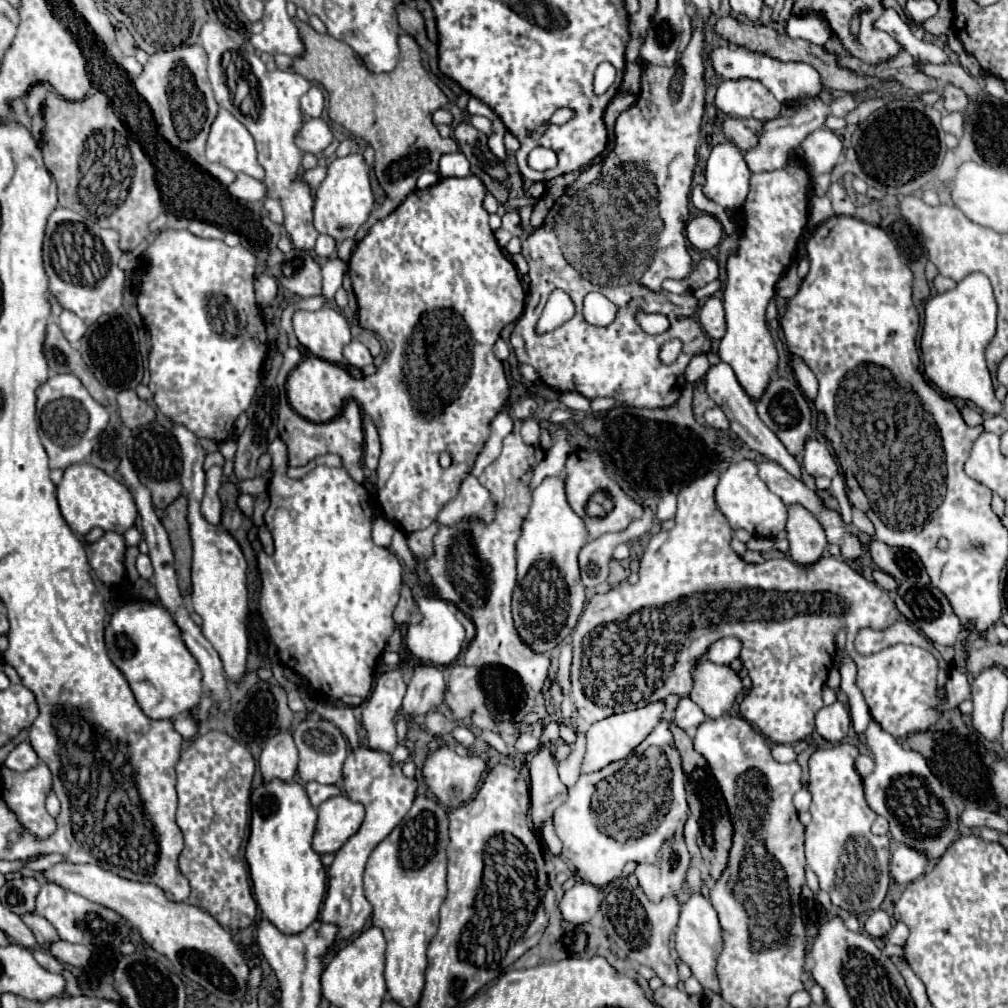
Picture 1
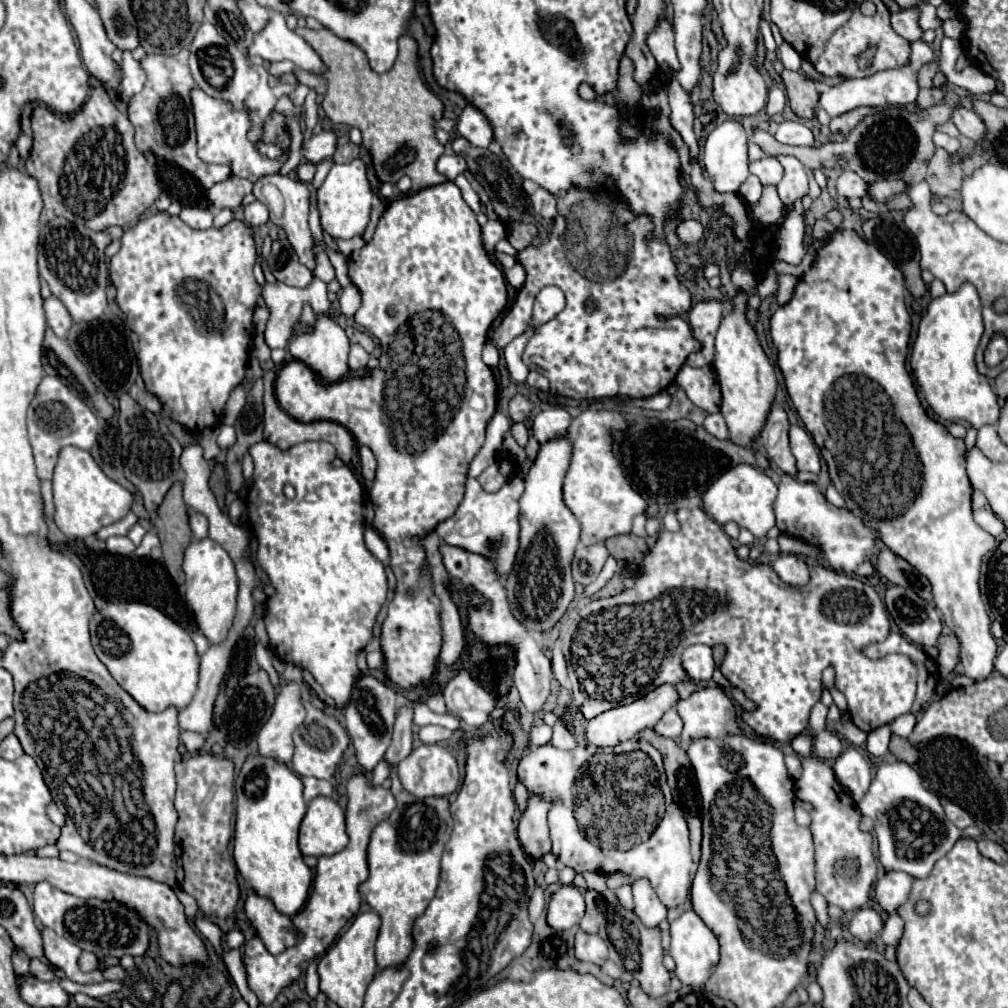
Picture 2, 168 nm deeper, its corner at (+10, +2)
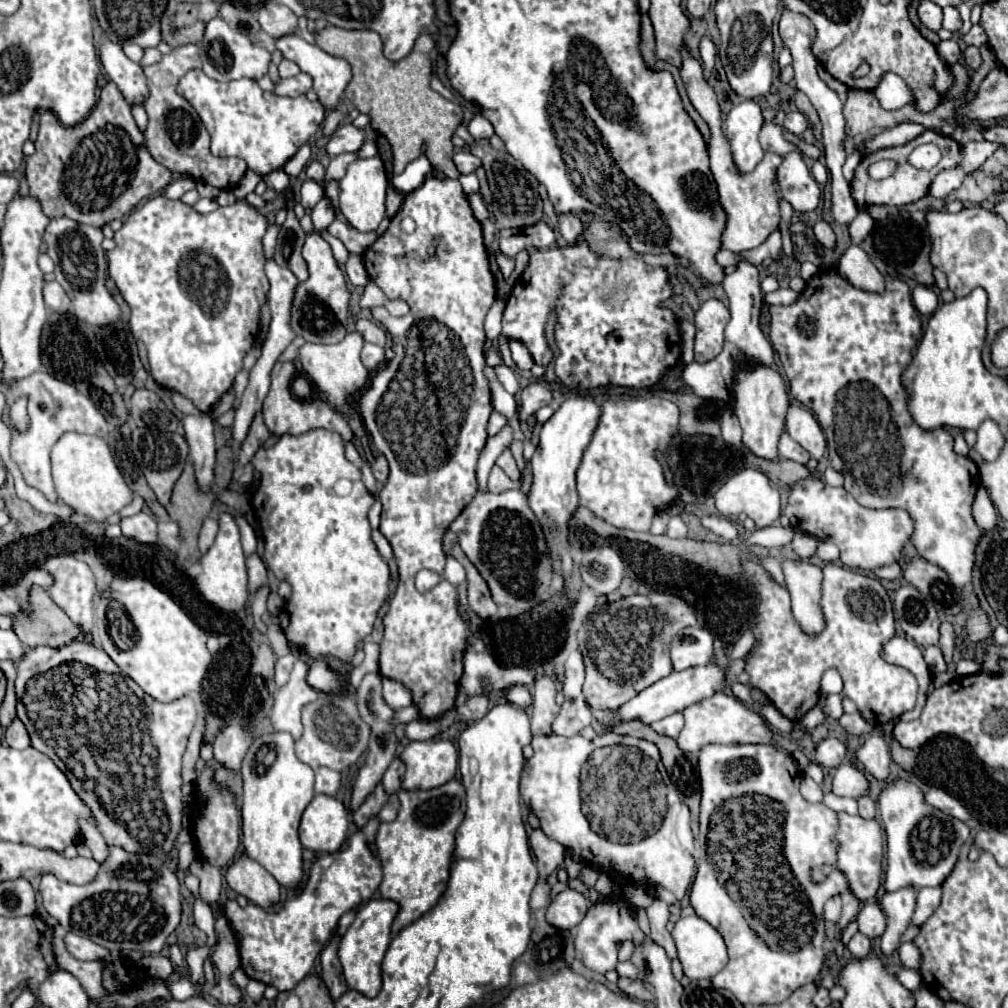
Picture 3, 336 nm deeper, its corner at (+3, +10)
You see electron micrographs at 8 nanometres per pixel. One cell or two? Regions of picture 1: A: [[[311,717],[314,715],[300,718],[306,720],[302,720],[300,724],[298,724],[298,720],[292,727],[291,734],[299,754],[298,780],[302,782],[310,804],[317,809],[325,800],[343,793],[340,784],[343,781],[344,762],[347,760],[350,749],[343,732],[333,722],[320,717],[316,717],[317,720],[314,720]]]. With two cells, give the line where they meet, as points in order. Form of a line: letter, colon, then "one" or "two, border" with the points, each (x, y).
A: two, border (303, 784), (307, 781), (318, 781), (339, 786)

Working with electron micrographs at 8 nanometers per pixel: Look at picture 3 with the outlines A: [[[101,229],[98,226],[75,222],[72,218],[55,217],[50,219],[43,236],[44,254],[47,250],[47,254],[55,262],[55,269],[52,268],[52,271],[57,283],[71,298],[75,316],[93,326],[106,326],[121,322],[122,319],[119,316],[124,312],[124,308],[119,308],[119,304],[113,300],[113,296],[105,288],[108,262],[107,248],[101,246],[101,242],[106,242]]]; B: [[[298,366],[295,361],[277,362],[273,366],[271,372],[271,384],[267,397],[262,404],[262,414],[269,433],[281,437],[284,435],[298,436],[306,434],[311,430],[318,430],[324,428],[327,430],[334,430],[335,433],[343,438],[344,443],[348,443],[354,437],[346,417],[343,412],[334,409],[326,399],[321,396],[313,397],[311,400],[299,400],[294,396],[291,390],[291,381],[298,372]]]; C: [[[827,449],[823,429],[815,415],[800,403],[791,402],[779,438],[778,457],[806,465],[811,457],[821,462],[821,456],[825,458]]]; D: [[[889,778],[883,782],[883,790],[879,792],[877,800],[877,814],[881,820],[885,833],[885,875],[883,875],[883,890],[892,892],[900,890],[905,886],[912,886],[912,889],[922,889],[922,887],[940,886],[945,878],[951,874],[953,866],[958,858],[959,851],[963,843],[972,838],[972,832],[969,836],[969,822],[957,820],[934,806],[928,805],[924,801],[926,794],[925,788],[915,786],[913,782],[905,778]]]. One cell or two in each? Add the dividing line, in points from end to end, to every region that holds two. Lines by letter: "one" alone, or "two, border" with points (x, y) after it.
A: one
B: one
C: two, border (784, 428), (797, 442), (811, 456)
D: one

